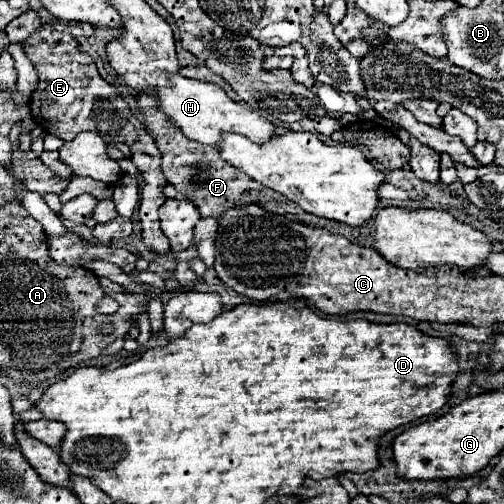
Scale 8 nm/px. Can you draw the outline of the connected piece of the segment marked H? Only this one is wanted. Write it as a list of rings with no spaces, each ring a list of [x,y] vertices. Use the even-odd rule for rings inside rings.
[[[172,75],[170,77],[172,85],[170,87],[160,87],[156,89],[156,99],[160,101],[162,111],[182,129],[182,133],[188,135],[188,139],[194,139],[204,145],[218,145],[222,133],[240,133],[252,139],[254,143],[264,143],[276,137],[278,127],[272,125],[268,119],[260,117],[248,107],[238,105],[232,101],[226,91],[214,83],[204,83],[196,79],[186,79],[182,75]]]

